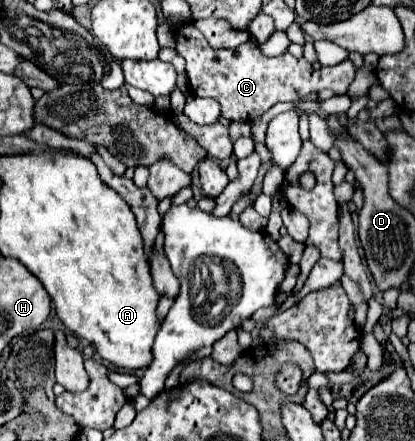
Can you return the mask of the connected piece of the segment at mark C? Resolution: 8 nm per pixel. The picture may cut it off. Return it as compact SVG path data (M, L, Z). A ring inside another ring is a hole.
M191 22L175 30L175 40L175 50L187 62L191 90L201 98L217 100L221 106L221 116L231 122L253 122L277 102L295 102L309 92L319 92L325 88L331 88L337 94L345 94L355 78L355 66L351 64L351 60L345 60L337 66L313 70L305 58L295 58L289 52L283 52L275 58L265 56L259 48L259 42L255 40L249 40L235 50L215 50Z

